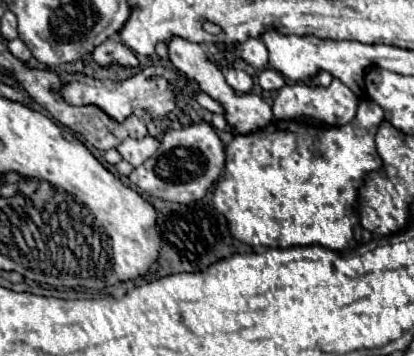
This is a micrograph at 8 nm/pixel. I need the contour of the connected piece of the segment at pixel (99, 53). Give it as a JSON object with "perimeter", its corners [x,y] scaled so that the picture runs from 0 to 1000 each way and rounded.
{"perimeter":[[[266,107],[266,112],[246,118],[242,129],[232,129],[222,157],[227,157],[232,180],[242,180],[242,185],[266,185],[266,180],[333,185],[324,146],[304,124],[295,124],[285,107]]]}

